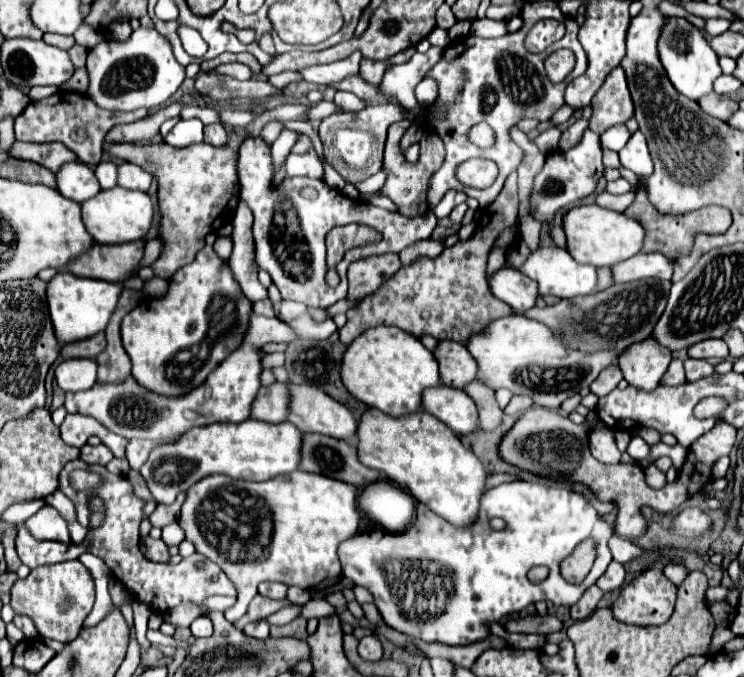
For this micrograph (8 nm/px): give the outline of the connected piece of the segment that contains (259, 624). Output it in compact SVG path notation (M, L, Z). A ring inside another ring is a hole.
M263 618L263 620L257 620L257 622L249 622L245 626L245 634L253 636L253 638L267 638L269 636L269 622Z

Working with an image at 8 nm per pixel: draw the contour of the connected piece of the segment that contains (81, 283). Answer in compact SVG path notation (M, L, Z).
M59 272L47 284L47 304L51 322L55 328L55 336L59 344L73 344L79 340L87 340L97 332L103 332L109 324L111 314L117 308L121 296L121 288L117 284L109 284L105 280L79 278L71 272Z

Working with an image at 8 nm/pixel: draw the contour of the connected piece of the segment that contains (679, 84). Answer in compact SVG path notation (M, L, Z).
M671 16L667 26L661 30L659 40L659 58L663 62L663 68L673 82L675 90L691 100L699 100L713 92L713 82L721 76L719 56L713 52L713 48L707 44L703 34L691 26L685 18Z

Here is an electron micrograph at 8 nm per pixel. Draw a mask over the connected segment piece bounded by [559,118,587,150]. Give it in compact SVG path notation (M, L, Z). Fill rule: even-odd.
M579 118L577 122L573 122L573 124L561 134L559 150L569 150L569 148L573 148L573 146L581 140L585 128L587 128L587 120L581 120L581 118Z

